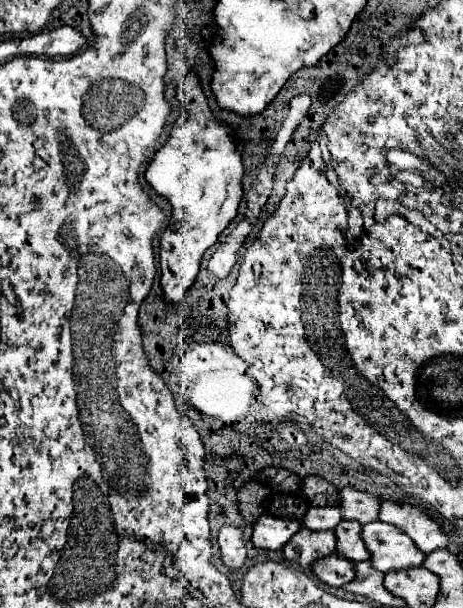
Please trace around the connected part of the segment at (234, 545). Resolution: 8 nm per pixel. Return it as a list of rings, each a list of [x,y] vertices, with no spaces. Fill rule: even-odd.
[[[231,525],[221,527],[217,543],[219,543],[219,551],[221,551],[221,561],[229,569],[239,569],[245,563],[247,549],[245,549],[239,527],[231,527]]]

